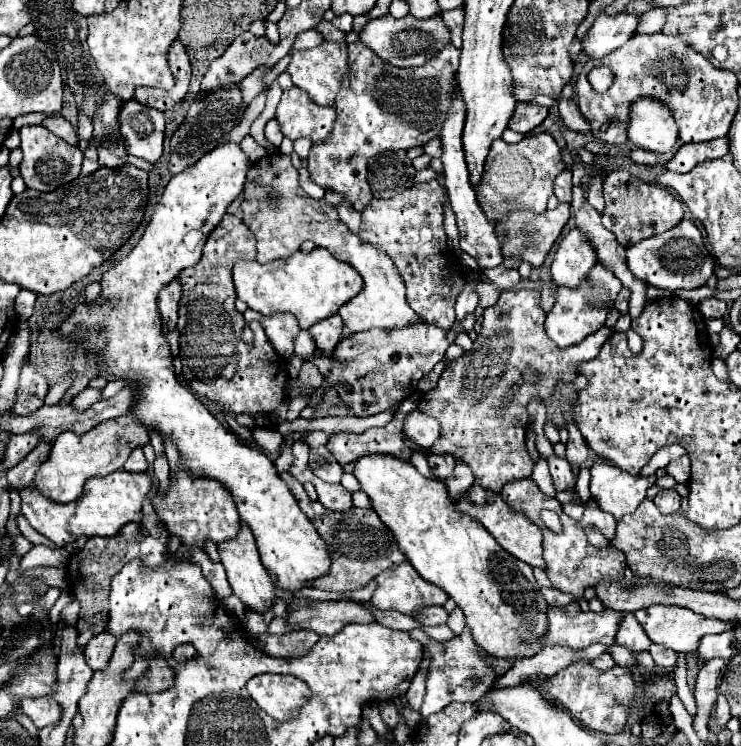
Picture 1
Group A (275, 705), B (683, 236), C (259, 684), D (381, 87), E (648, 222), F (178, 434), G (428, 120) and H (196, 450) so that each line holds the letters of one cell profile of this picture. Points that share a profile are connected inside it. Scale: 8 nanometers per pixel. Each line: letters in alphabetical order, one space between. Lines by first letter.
A C
B
D G
E
F H

